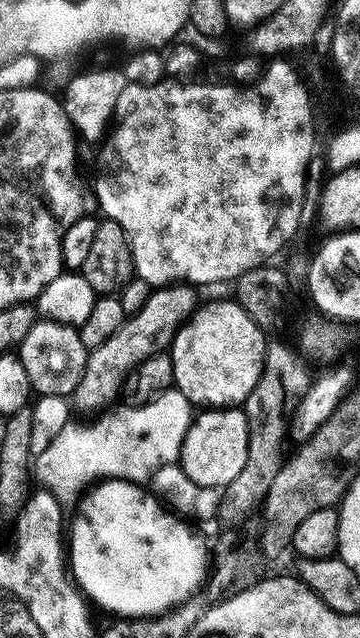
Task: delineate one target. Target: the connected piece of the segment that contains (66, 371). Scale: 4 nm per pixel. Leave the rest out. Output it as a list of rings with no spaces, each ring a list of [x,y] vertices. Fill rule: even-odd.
[[[38,320],[17,348],[17,354],[25,366],[32,390],[38,395],[72,396],[84,375],[89,349],[80,339],[79,332],[70,324],[52,320]]]

